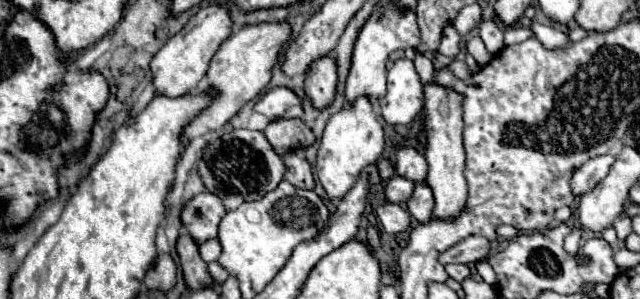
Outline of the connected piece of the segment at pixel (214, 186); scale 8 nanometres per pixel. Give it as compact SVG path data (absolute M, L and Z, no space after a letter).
M236 129L224 133L212 145L206 147L204 157L198 165L198 173L210 193L218 195L226 209L236 209L244 201L258 201L266 193L274 191L286 173L286 165L280 155L268 145L262 131Z

